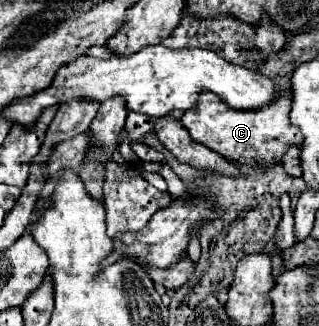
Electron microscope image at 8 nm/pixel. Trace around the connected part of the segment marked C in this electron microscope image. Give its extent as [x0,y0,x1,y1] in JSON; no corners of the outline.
[179,90,303,166]

